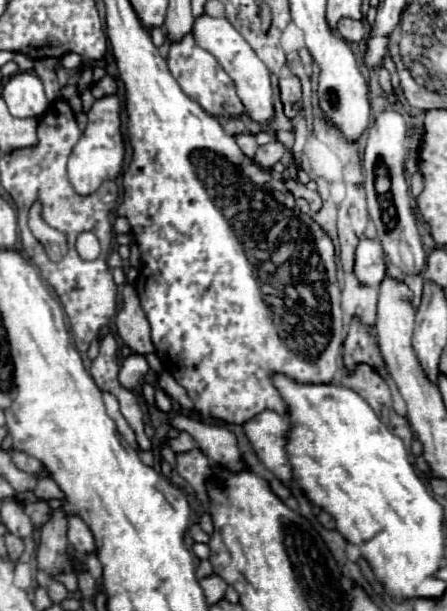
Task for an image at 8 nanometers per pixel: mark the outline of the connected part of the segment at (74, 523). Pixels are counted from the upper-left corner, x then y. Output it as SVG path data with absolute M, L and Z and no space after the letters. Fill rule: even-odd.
M73 515L69 519L67 537L69 537L69 543L75 547L77 553L81 553L81 555L95 553L95 537L93 537L91 529L81 521L79 515Z

